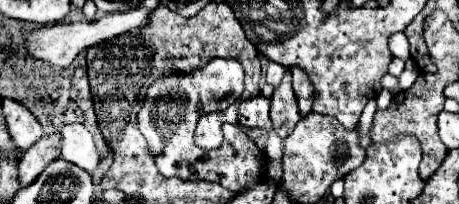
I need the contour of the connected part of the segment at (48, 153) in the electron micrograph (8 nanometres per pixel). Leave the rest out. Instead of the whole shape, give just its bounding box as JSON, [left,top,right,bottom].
[19,134,61,188]

